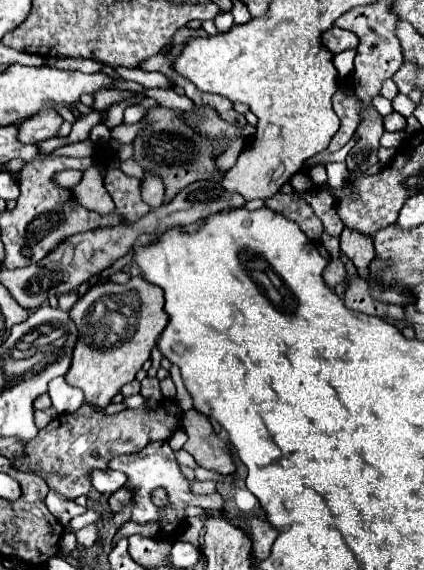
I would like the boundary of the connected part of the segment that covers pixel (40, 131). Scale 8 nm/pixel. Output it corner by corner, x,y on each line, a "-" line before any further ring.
40,111
40,115
36,115
36,119
26,119
20,127
18,127
18,135
22,143
40,143
44,139
50,139
58,133
60,125
62,125
62,117
56,111

